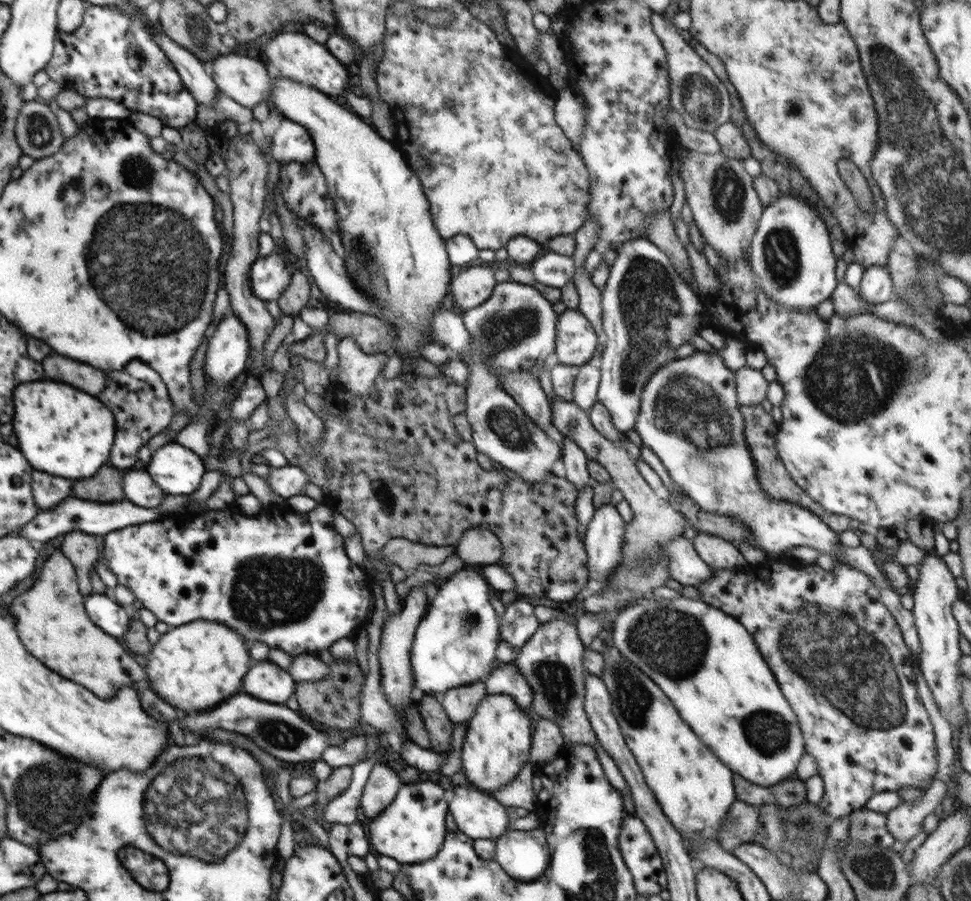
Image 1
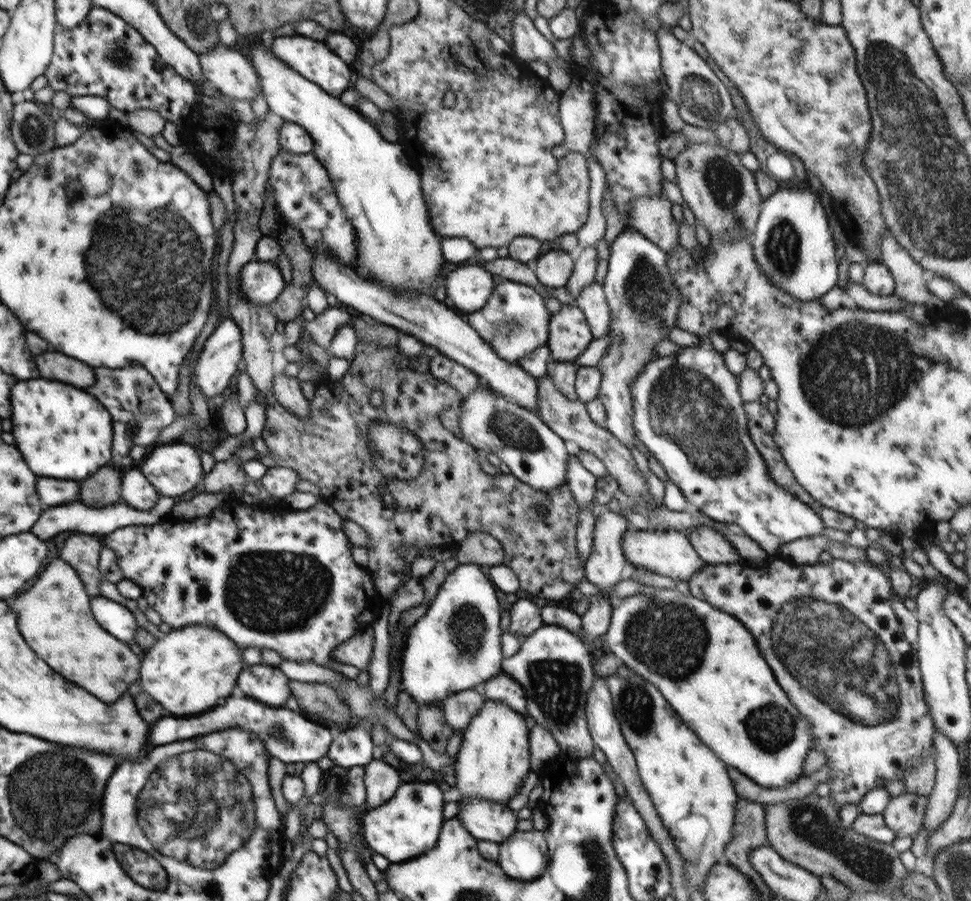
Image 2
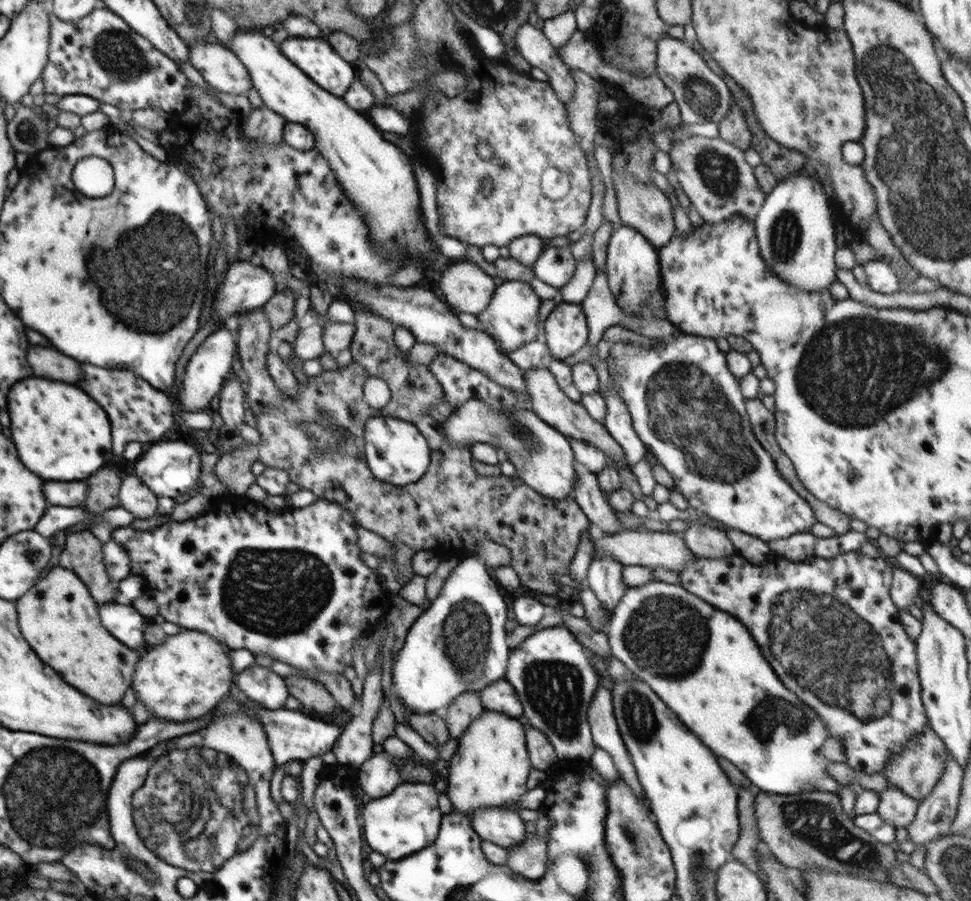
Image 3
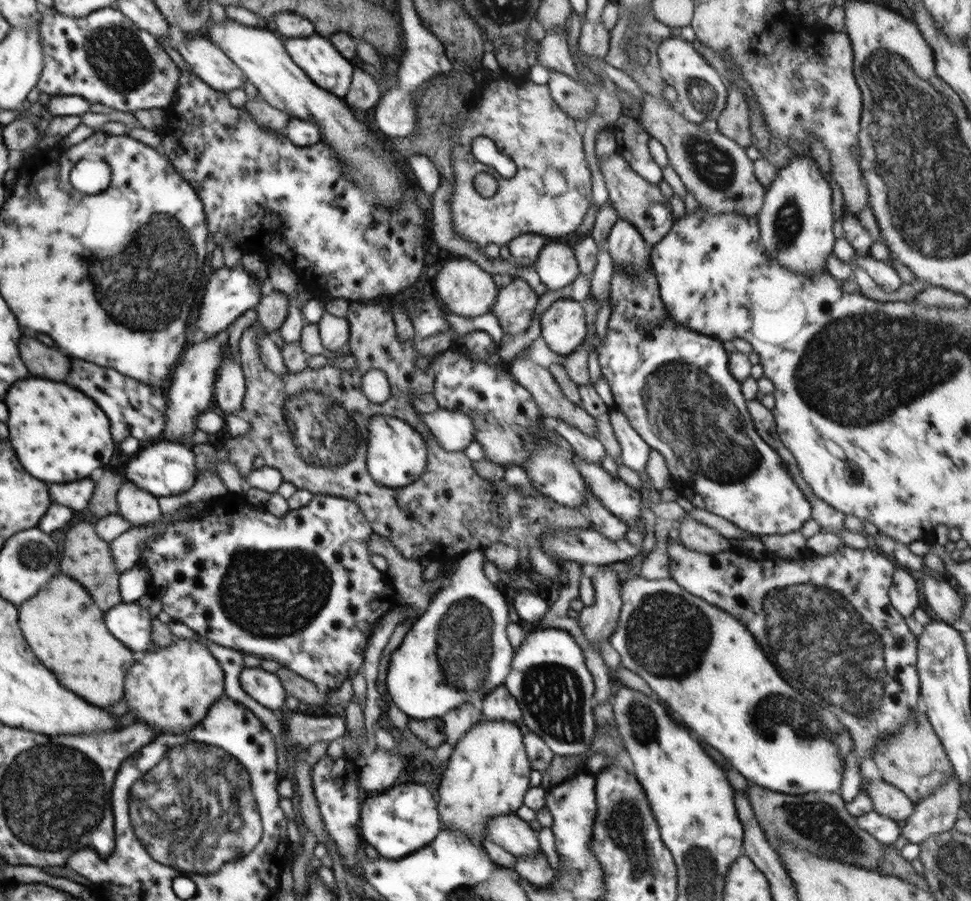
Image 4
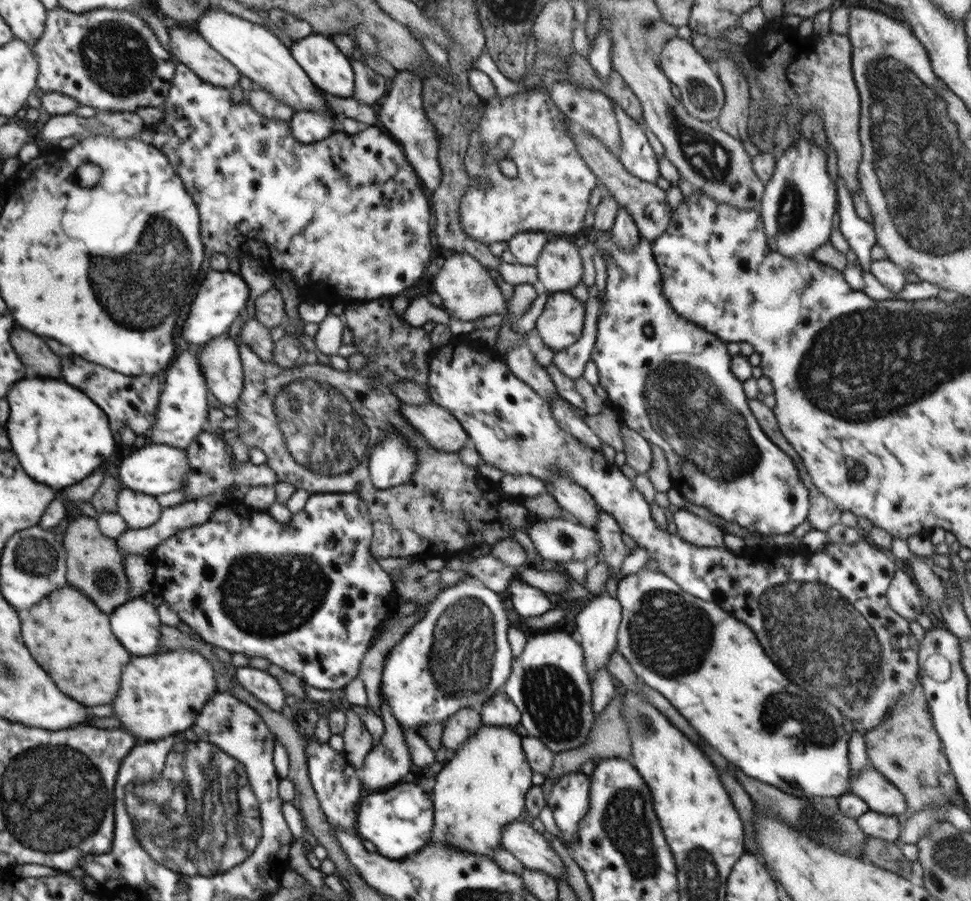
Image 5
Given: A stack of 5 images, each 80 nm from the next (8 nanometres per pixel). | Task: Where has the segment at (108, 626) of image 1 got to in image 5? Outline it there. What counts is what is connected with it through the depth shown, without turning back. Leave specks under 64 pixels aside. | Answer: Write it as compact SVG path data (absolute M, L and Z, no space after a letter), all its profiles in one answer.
M138 597L115 609L109 615L110 626L129 653L145 657L166 650L160 640L159 626L162 622L152 603Z

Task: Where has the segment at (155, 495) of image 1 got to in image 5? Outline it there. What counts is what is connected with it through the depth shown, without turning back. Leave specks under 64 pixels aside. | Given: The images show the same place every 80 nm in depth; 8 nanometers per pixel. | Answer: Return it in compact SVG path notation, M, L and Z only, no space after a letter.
M122 487L117 496L117 513L122 516L128 529L145 529L161 517L159 498Z

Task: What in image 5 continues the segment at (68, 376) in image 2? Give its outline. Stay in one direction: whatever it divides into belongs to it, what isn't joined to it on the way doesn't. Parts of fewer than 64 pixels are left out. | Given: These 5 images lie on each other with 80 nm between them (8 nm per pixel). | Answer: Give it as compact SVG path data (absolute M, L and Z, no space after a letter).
M16 328L11 330L10 340L26 366L32 366L38 374L54 374L50 378L60 378L60 356L56 356L40 336Z

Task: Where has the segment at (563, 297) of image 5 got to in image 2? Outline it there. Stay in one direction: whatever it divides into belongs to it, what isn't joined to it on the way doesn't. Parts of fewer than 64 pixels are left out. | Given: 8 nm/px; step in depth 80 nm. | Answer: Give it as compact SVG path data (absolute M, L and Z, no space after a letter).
M575 304L563 305L560 311L553 313L549 324L547 346L551 351L554 361L576 363L576 358L578 358L593 341L590 332L591 330L584 313Z

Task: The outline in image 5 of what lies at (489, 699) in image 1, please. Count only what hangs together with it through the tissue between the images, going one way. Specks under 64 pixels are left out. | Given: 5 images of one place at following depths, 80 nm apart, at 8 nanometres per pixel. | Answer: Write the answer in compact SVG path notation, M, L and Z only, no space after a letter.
M484 724L472 733L444 762L434 784L434 827L430 844L450 846L464 850L468 854L478 854L493 859L496 850L502 850L502 830L504 826L522 820L525 798L533 787L533 770L522 748L523 733L519 728L509 726L486 726Z

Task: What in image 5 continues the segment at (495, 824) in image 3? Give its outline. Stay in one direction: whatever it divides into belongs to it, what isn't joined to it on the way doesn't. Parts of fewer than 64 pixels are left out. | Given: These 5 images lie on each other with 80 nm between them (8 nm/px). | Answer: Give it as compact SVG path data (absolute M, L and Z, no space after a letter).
M519 820L504 826L502 849L510 852L524 867L541 870L552 878L566 881L564 865L544 834L537 832L531 824Z

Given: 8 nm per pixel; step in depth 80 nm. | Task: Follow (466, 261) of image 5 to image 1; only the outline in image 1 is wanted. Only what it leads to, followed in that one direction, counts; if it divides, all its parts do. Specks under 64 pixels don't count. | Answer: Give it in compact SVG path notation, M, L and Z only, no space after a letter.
M480 264L454 275L450 294L455 304L467 311L486 302L498 283L494 273L490 265Z

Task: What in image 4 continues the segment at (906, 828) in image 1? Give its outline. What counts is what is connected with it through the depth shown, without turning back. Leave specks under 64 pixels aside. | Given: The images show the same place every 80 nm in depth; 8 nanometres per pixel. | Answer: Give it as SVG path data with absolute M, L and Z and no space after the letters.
M883 779L863 782L861 791L870 795L873 810L877 814L890 818L896 823L900 820L908 820L914 812L916 804L900 789L888 784Z

